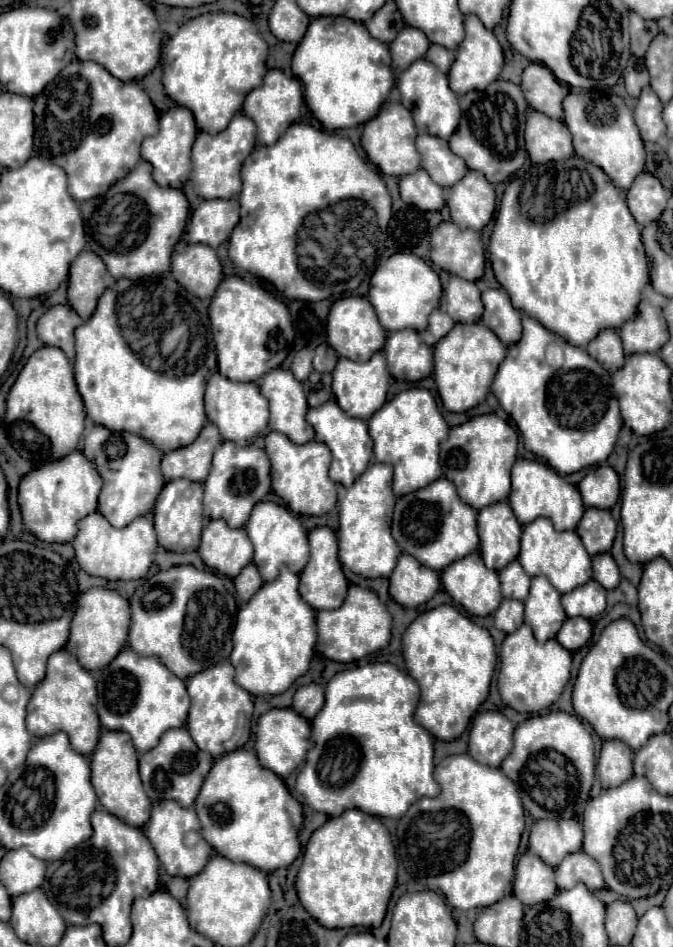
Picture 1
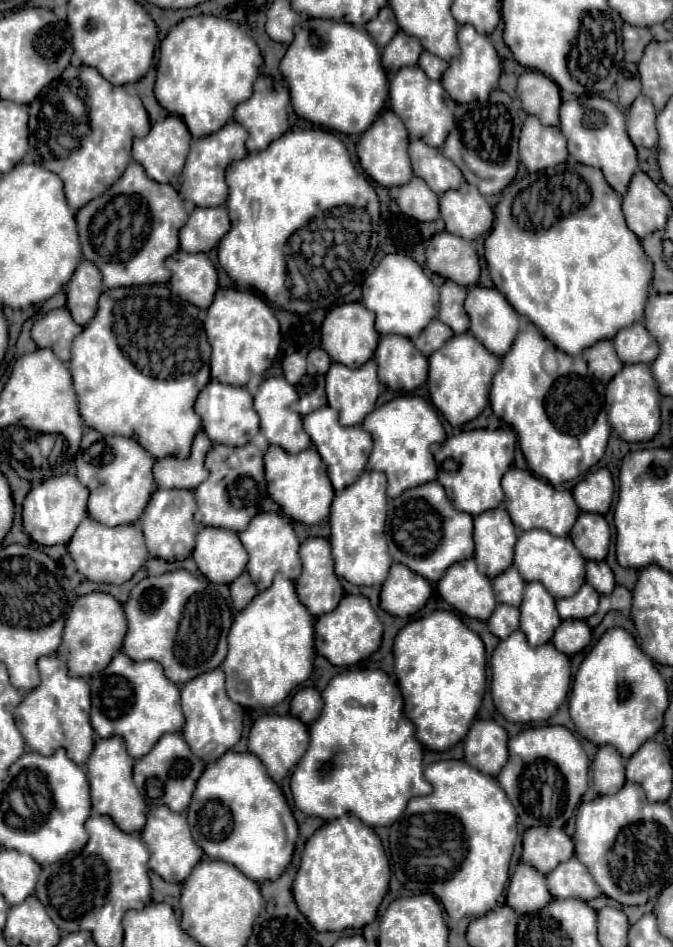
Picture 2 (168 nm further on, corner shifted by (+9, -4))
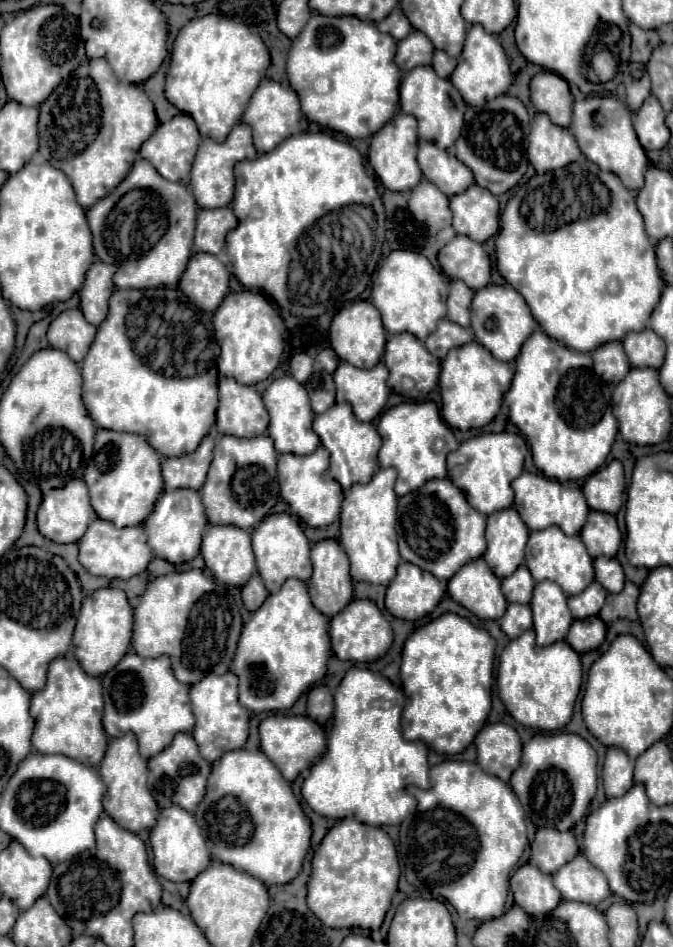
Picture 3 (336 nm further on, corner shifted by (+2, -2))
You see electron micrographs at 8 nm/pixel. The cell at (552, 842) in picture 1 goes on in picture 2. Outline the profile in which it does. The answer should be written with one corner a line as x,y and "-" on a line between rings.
530,827
524,833
522,845
522,861
530,863
544,875
574,855
572,837
558,827

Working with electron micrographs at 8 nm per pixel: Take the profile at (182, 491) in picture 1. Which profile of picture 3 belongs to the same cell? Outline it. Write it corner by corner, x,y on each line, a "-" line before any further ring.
175,489
165,491
159,501
155,503
153,513
143,523
147,535
149,535
149,547
153,549
155,557
161,557
173,565
181,565
185,561
191,561
201,547
201,535
207,527
205,521
205,507
201,505
201,497
193,489

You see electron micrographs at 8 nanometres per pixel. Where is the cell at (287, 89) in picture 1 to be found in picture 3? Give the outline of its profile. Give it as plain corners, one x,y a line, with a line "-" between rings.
263,79
257,91
253,93
241,121
253,129
253,143
257,153
267,153
273,151
283,139
299,133
299,119
301,119
301,109
297,93
293,93
293,89
285,89
273,79

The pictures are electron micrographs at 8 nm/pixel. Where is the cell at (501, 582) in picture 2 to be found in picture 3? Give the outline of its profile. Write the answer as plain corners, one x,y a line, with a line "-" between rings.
519,565
511,577
505,577
501,581
501,585
503,585
505,599
509,603
529,603
533,597
535,581
533,581
529,569
525,565

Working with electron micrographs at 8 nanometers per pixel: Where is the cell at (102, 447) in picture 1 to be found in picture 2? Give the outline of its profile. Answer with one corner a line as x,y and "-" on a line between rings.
86,429
74,463
80,483
90,489
88,515
92,519
106,527
126,525
140,519
156,485
152,477
154,457
148,451
142,451
136,439
122,435
106,437
94,429

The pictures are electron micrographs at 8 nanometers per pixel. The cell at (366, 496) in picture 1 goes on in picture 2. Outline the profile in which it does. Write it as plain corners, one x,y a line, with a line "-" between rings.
364,471
356,483
336,493
332,501
330,545
334,571
338,577
344,577
352,585
382,585
388,575
392,557
384,539
386,503
386,475
380,471

